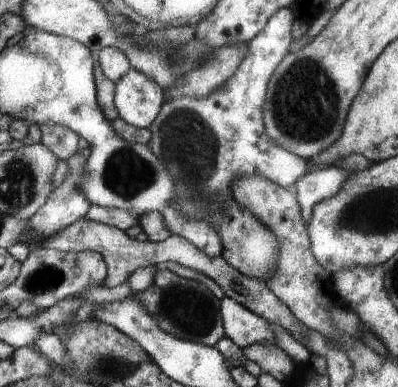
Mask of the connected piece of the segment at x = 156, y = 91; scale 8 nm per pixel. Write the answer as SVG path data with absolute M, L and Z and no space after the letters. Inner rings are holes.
M129 69L115 83L114 103L127 124L148 128L163 108L164 87L143 71Z

